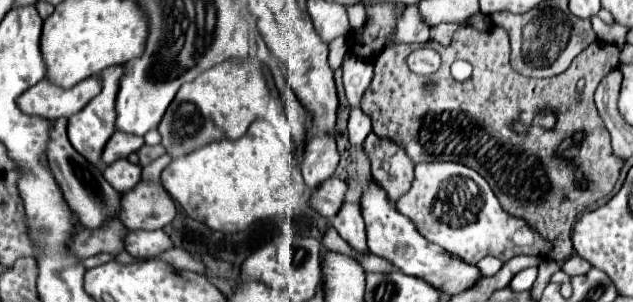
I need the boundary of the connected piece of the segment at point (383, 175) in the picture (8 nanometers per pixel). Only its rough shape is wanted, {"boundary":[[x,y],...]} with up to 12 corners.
{"boundary":[[367,135],[373,179],[395,203],[415,163],[401,145]]}

